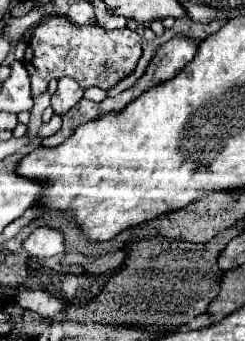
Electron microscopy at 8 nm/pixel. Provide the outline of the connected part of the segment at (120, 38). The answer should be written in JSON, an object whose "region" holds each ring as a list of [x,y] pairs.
{"region":[[[51,16],[35,26],[25,52],[25,68],[31,76],[31,94],[39,96],[53,78],[73,78],[81,88],[99,86],[109,90],[121,78],[131,74],[141,56],[141,36],[135,30],[105,30],[101,26],[77,26],[65,16]]]}

